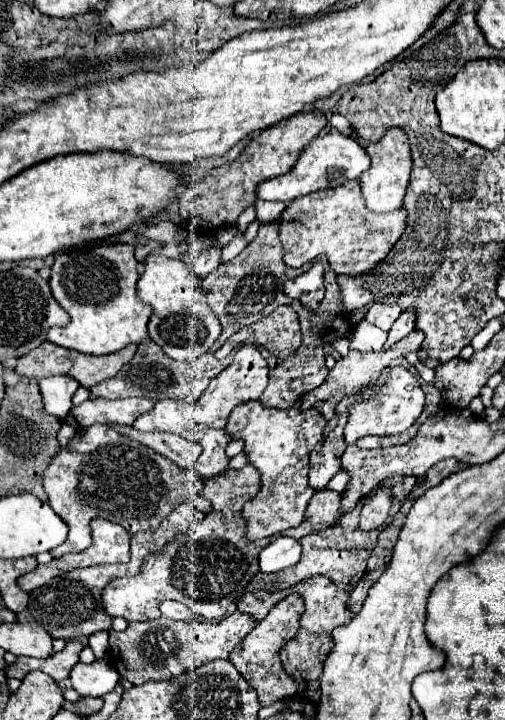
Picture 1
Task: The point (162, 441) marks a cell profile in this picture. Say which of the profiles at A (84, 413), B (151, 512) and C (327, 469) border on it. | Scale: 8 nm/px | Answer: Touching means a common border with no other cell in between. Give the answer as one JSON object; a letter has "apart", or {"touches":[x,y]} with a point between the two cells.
{"A":{"touches":[121,424]},"B":{"touches":[148,447]},"C":"apart"}

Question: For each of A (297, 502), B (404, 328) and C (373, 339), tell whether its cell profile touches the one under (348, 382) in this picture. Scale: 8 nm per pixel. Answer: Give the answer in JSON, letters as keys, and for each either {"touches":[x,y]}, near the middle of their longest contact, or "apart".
{"A":{"touches":[312,408]},"B":{"touches":[399,340]},"C":{"touches":[366,351]}}

